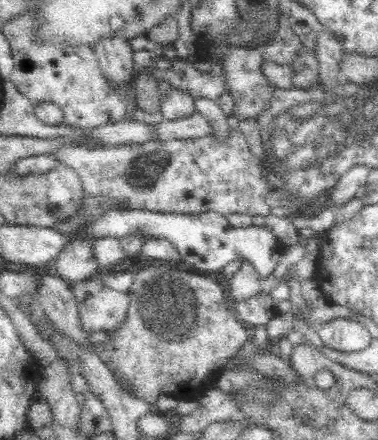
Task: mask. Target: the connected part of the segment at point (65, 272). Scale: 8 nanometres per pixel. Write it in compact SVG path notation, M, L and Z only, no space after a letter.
M76 240L65 245L54 257L54 269L67 284L95 277L100 269L90 252L90 240Z

